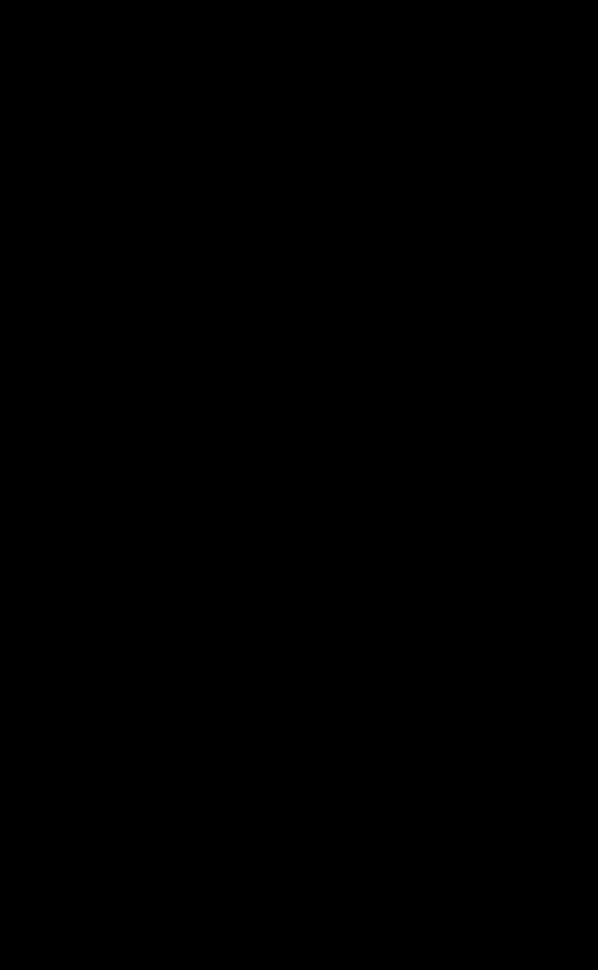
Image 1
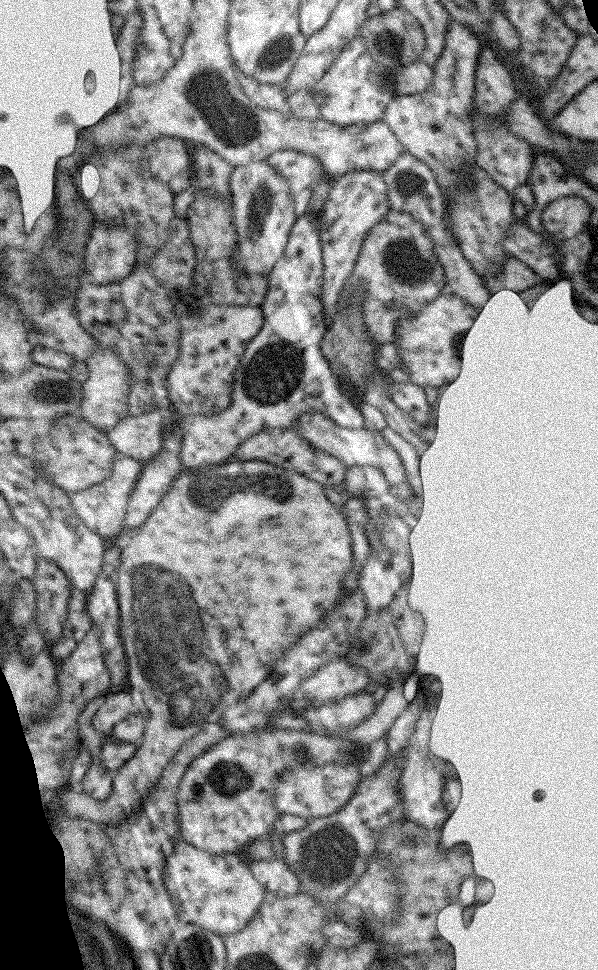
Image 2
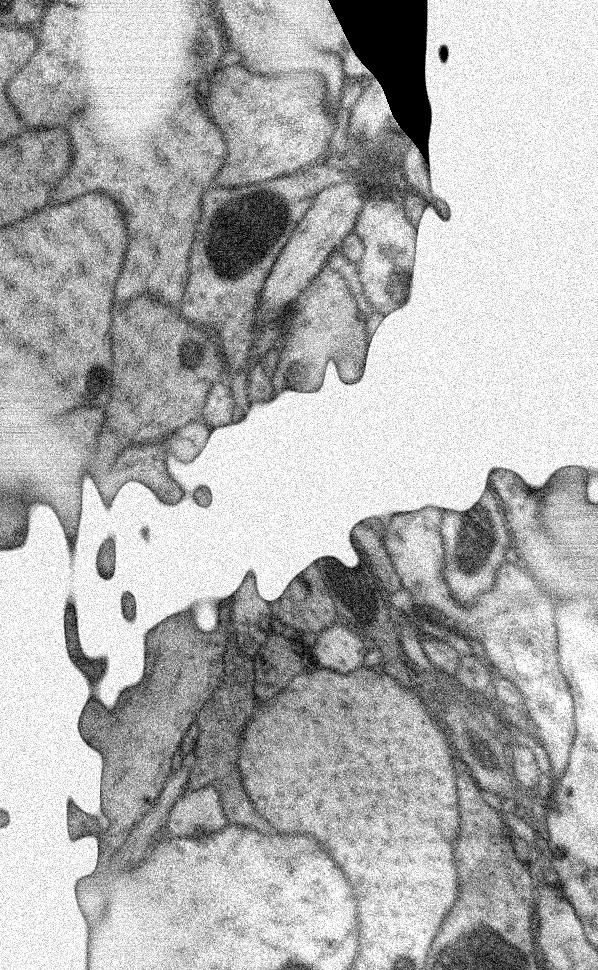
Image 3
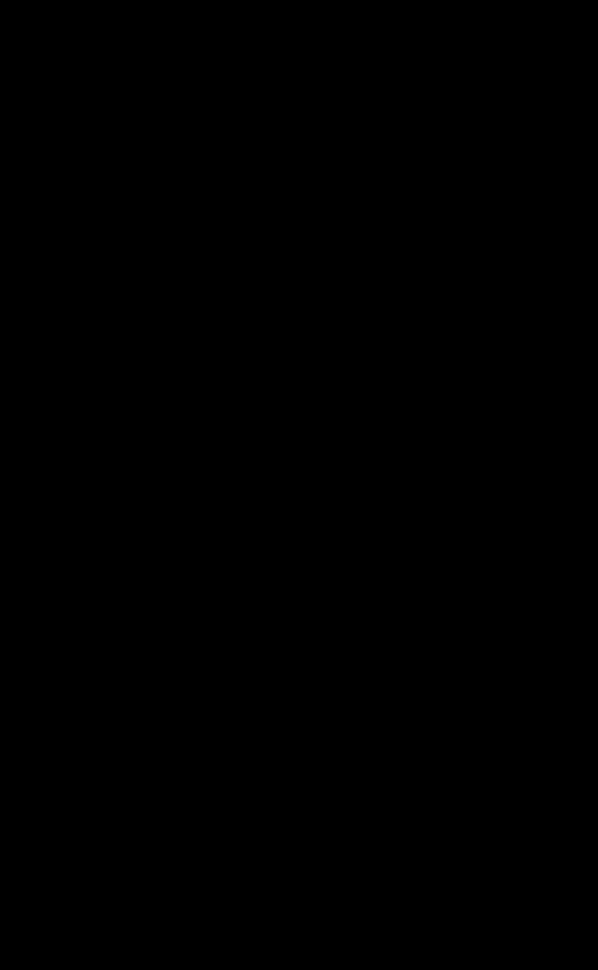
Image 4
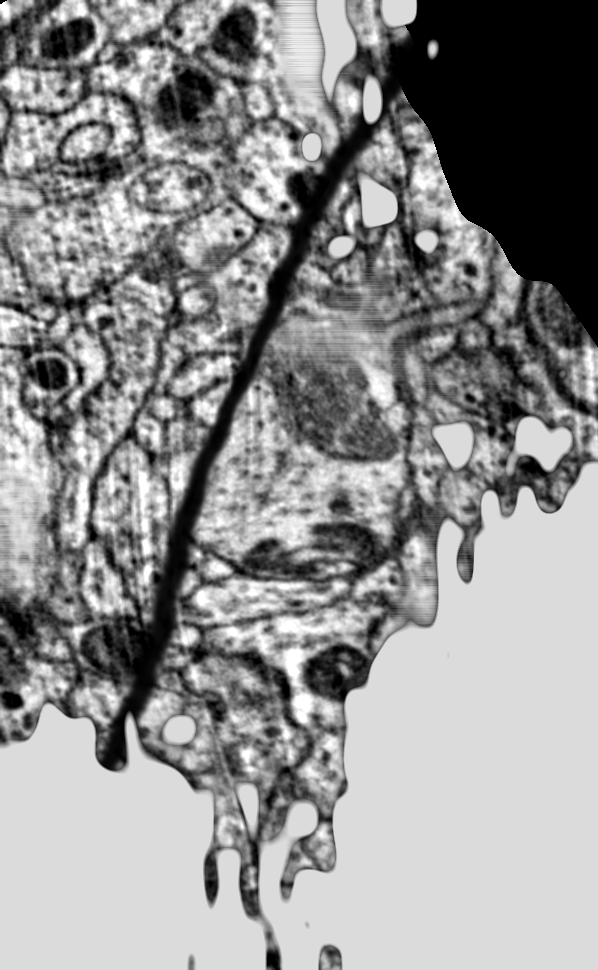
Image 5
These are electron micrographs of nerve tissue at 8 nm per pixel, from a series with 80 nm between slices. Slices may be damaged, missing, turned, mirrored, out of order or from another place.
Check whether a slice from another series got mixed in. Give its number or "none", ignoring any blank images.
3

